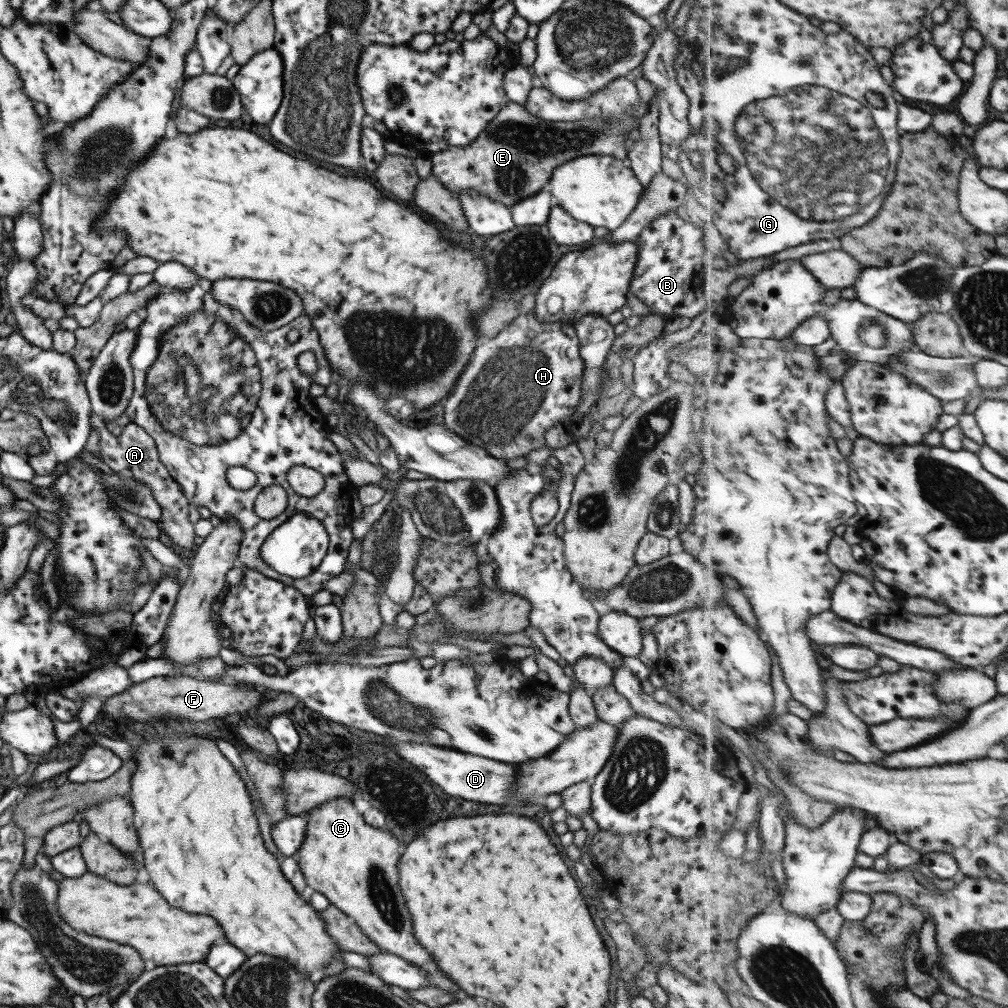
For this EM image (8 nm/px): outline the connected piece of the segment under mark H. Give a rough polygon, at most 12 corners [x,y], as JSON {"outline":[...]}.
{"outline":[[517,315],[479,342],[444,426],[501,462],[582,396],[572,325]]}

